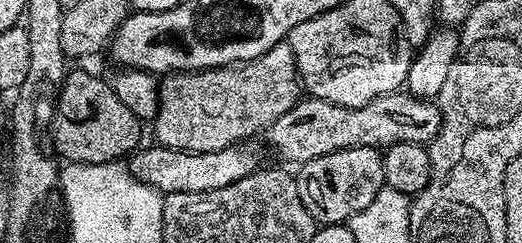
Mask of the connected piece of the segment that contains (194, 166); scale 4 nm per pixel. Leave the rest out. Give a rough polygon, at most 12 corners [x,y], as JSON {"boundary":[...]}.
{"boundary":[[244,142],[216,152],[143,146],[129,171],[164,194],[221,190],[260,170]]}

